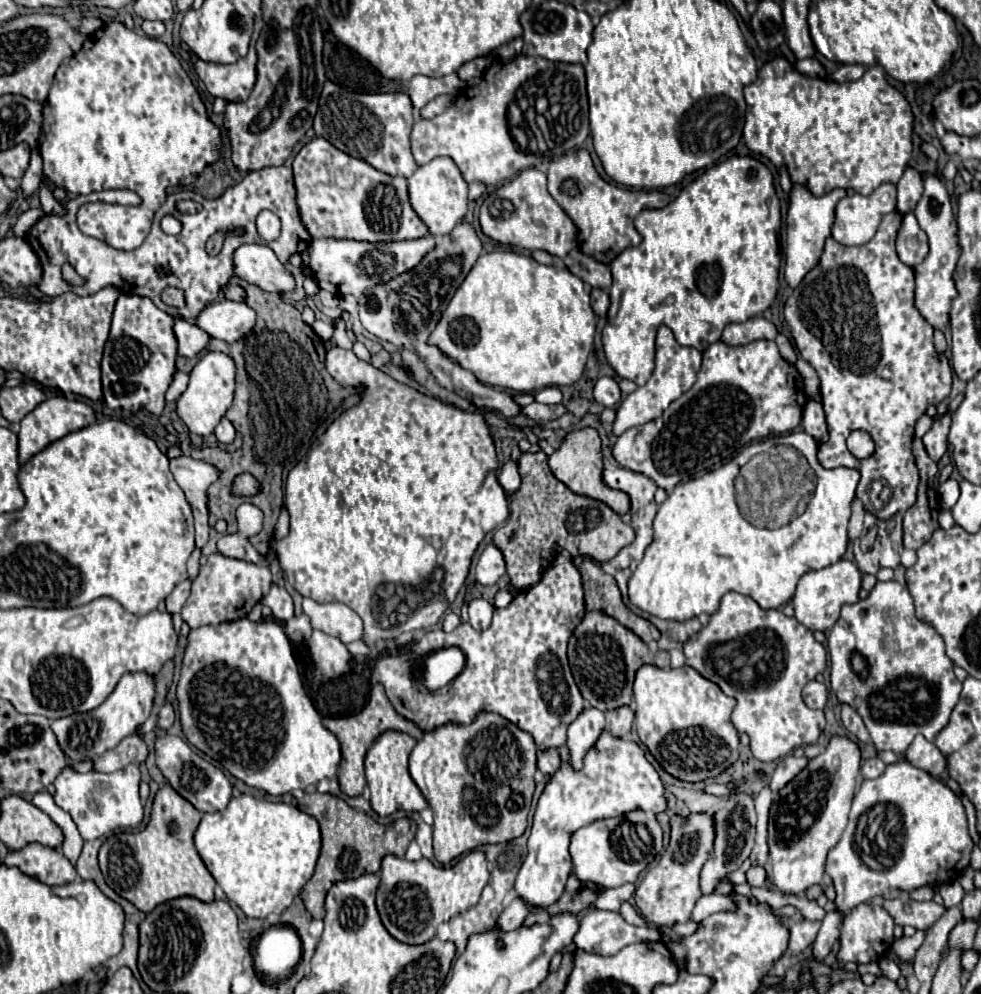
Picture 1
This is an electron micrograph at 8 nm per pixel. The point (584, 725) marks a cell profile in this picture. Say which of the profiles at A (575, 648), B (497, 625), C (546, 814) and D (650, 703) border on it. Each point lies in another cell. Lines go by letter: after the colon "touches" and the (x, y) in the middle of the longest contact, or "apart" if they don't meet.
A: touches (595, 707)
B: touches (572, 722)
C: touches (585, 753)
D: apart

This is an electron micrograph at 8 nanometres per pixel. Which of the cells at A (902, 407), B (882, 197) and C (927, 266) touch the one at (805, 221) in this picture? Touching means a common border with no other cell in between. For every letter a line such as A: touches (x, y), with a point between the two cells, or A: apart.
A: touches (815, 265)
B: touches (834, 215)
C: apart

